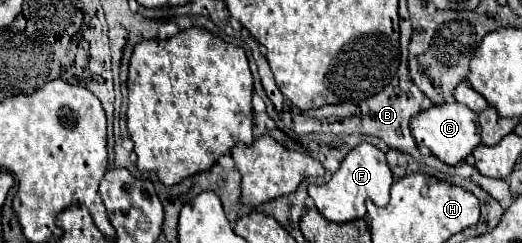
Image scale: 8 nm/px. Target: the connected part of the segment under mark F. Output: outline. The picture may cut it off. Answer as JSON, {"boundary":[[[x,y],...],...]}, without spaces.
{"boundary":[[[361,143],[347,153],[347,157],[341,161],[339,171],[327,183],[309,185],[309,197],[315,201],[315,207],[327,221],[347,223],[347,221],[365,217],[367,199],[373,199],[375,205],[381,205],[381,207],[387,205],[391,185],[393,185],[393,177],[385,161],[385,153],[369,143]]]}

